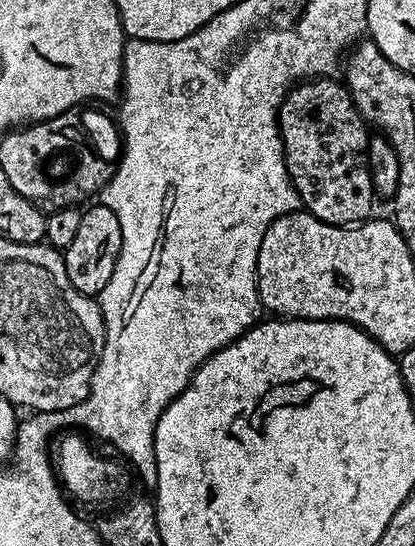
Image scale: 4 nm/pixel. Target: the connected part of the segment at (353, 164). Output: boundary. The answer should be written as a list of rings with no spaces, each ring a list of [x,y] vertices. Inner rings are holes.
[[[314,76],[290,87],[282,107],[278,109],[278,134],[282,138],[284,160],[288,176],[298,193],[299,203],[309,213],[333,226],[353,226],[371,217],[376,203],[374,185],[370,175],[367,123],[358,109],[349,90],[341,81],[333,82],[330,76]]]

